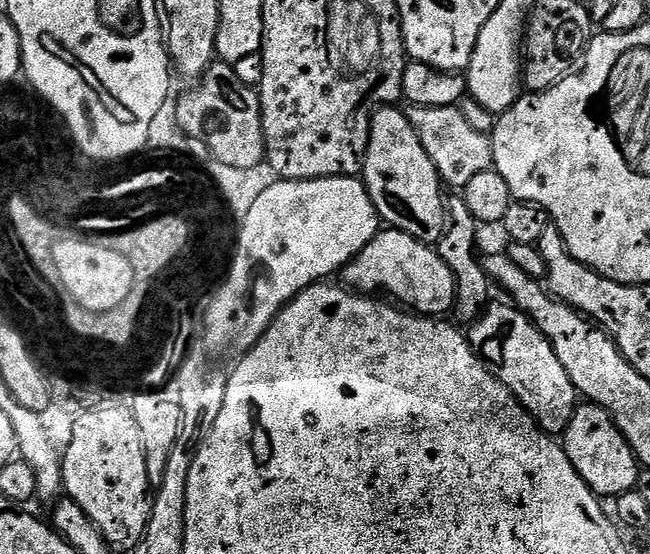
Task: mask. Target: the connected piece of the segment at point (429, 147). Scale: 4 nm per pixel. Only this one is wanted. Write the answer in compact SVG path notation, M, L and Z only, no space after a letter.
M418 107L407 109L408 120L419 134L419 140L434 162L441 181L451 189L462 190L471 178L492 168L493 148L491 139L482 134L464 118L459 107Z

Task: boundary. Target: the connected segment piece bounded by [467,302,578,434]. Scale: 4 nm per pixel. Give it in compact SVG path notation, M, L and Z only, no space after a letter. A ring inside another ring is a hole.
M493 303L480 313L480 319L471 325L472 332L467 333L468 342L545 432L563 434L578 407L574 382L570 382L570 374L566 374L562 362L558 362L552 343L537 330L535 324L519 308L503 303Z

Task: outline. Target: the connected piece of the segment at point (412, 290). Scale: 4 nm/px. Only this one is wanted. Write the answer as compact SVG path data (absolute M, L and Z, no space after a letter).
M391 226L376 233L374 239L342 269L343 276L343 283L349 289L361 294L376 294L379 288L385 288L401 300L401 305L409 304L404 306L421 316L440 318L456 306L454 274L450 274L450 266L442 262L439 251Z

